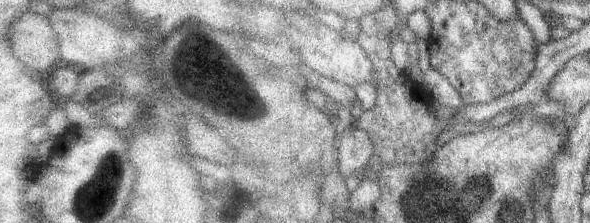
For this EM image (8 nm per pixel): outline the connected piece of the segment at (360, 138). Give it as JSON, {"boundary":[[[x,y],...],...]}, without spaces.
{"boundary":[[[349,126],[340,128],[339,133],[341,135],[335,155],[341,177],[347,178],[354,171],[366,167],[374,154],[374,146],[369,135],[362,129],[351,130]]]}

